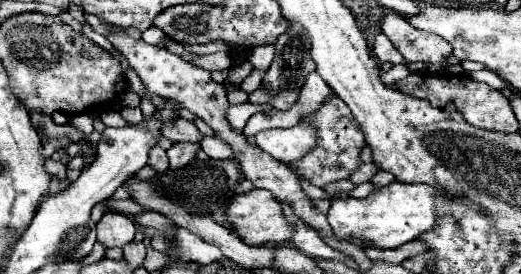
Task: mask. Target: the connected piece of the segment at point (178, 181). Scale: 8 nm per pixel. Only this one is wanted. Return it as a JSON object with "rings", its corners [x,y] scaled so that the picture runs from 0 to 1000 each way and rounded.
{"rings":[[[372,580],[365,602],[345,617],[322,617],[315,631],[303,631],[296,668],[303,682],[303,704],[315,704],[322,734],[349,748],[357,770],[372,785],[392,785],[403,755],[403,792],[411,807],[422,807],[422,821],[434,821],[441,843],[445,821],[434,807],[434,748],[441,748],[445,719],[453,712],[453,675],[461,668],[464,631],[453,580]]]}

